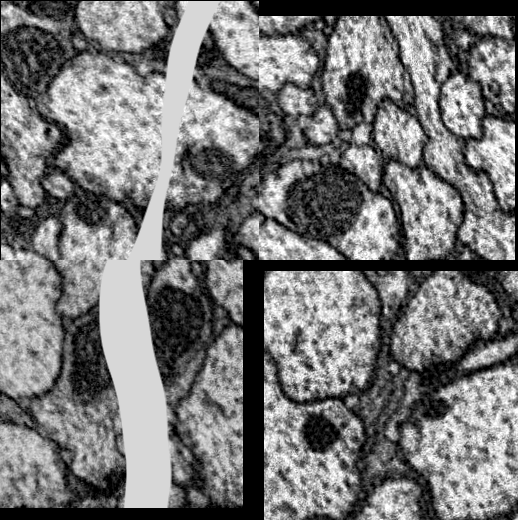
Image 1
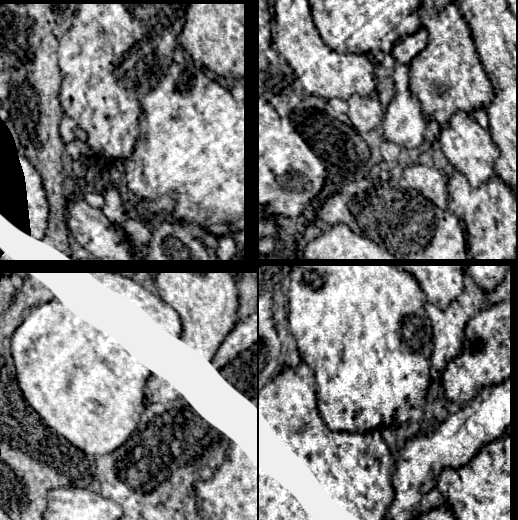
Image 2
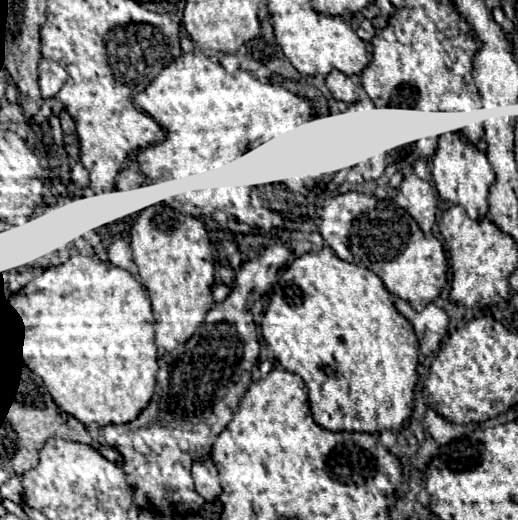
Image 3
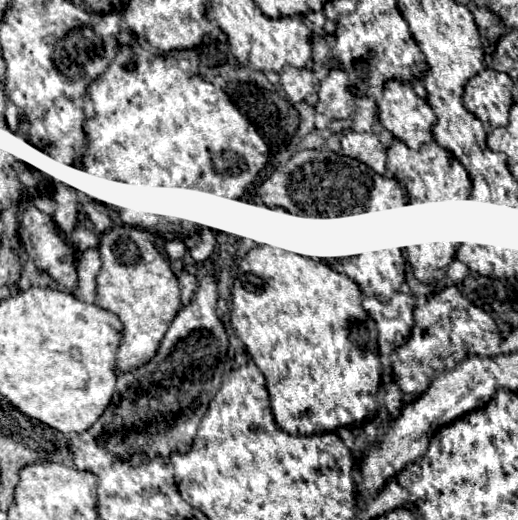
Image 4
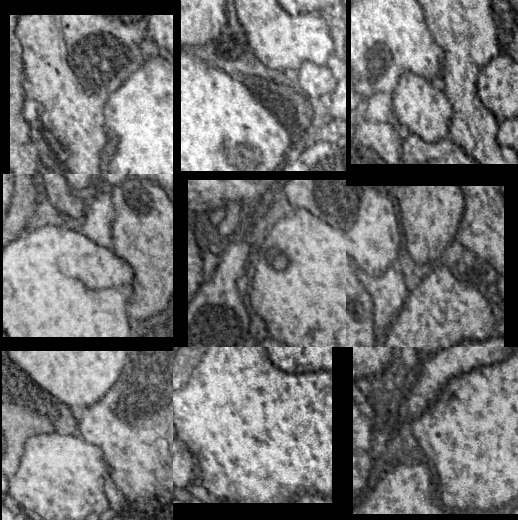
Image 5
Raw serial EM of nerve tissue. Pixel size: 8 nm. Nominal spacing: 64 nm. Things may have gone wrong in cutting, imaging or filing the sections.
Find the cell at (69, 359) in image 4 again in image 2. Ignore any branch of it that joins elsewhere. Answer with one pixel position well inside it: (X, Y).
(81, 368)

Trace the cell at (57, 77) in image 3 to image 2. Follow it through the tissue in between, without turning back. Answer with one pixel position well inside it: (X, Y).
(68, 128)

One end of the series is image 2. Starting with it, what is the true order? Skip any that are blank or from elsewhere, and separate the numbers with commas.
2, 4, 5, 1, 3

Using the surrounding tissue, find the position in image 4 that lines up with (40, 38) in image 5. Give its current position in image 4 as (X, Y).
(20, 36)

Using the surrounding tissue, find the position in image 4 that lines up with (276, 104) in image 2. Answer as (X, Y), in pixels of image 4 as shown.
(211, 76)

